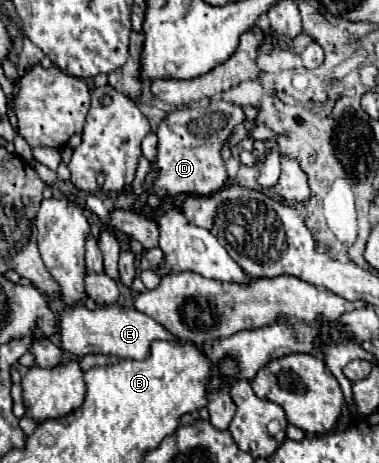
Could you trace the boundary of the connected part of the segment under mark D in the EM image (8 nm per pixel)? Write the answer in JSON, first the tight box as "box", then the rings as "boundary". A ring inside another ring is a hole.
{"box":[145,100,245,196],"boundary":[[[201,100],[173,110],[157,130],[159,158],[151,162],[145,190],[155,184],[159,196],[163,196],[163,190],[167,190],[167,194],[187,196],[209,196],[219,192],[227,182],[227,168],[221,158],[221,146],[231,130],[243,120],[245,114],[241,106],[221,100]]]}

